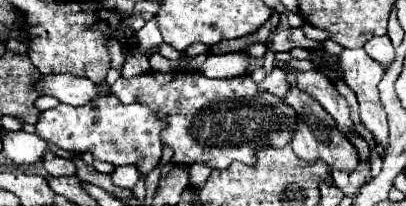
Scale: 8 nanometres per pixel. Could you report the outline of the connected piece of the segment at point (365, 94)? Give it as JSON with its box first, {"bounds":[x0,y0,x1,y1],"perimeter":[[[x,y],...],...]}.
{"bounds":[336,49,388,145],"perimeter":[[[342,49],[336,57],[338,69],[346,81],[346,85],[356,93],[360,103],[360,119],[372,131],[374,139],[384,145],[384,137],[388,137],[386,113],[380,105],[378,83],[384,77],[386,69],[364,49]]]}

